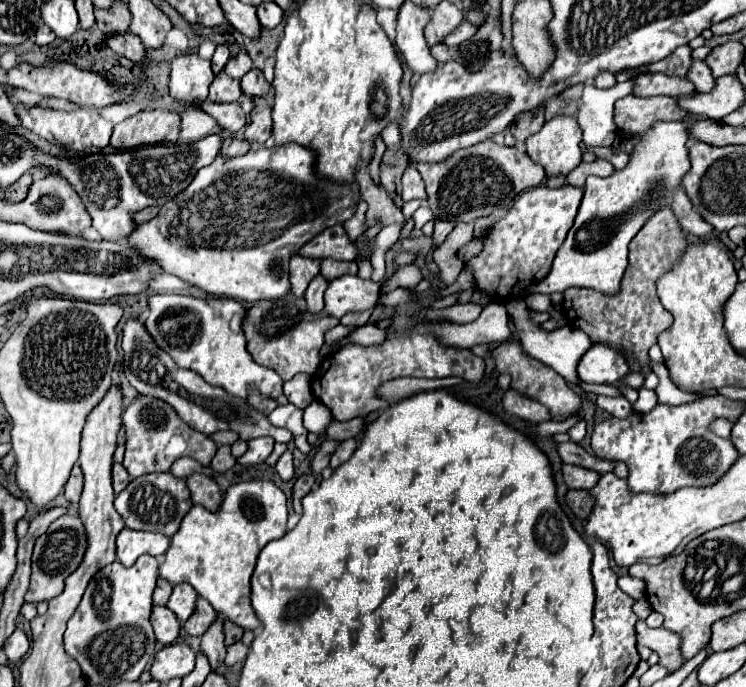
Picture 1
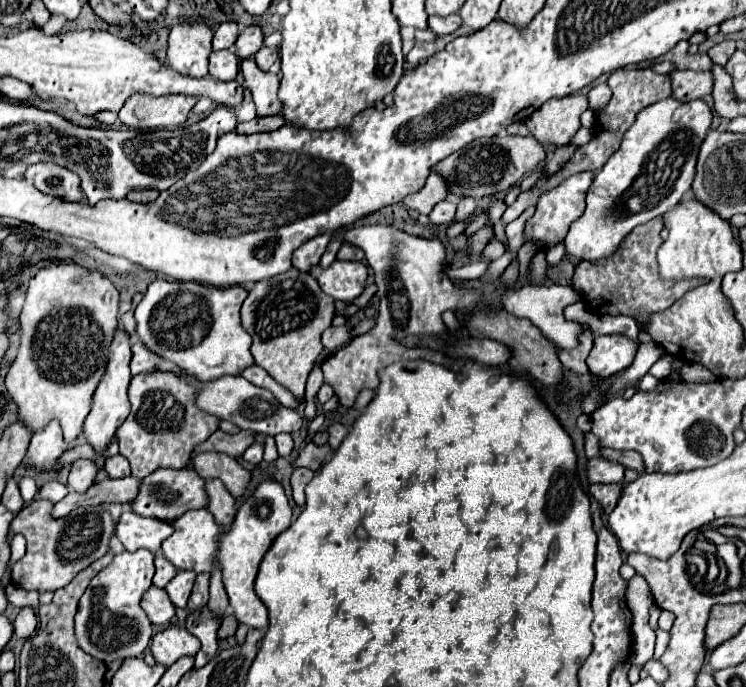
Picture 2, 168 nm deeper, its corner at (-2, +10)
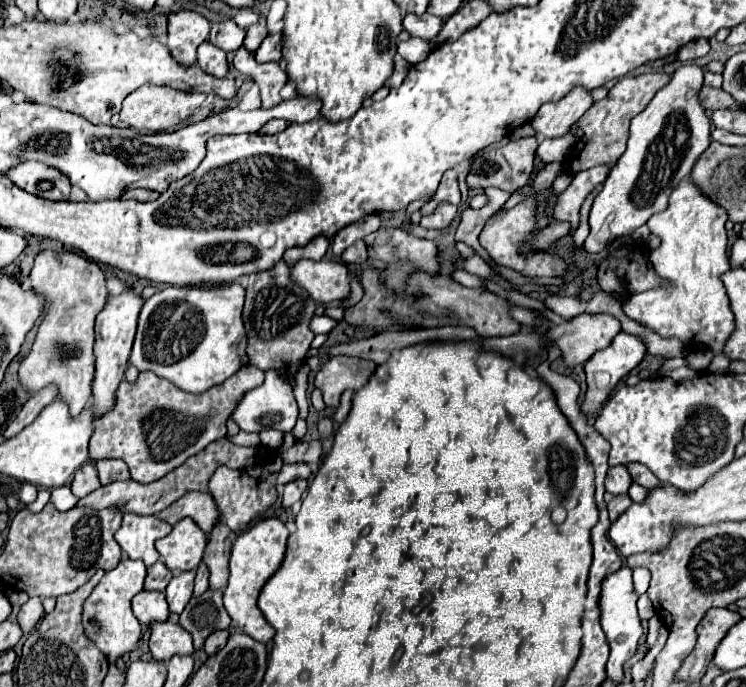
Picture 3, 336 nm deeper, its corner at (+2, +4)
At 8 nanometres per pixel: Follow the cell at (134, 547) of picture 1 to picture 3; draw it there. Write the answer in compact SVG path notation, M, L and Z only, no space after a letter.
M125 514L123 524L115 534L117 544L128 558L143 560L145 566L151 566L159 560L159 552L155 550L155 540L167 536L171 526L157 516L139 516Z

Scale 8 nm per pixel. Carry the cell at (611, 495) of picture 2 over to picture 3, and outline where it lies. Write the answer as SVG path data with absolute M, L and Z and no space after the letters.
M605 494L605 502L607 502L607 508L609 508L609 518L611 522L615 522L633 502L627 494Z

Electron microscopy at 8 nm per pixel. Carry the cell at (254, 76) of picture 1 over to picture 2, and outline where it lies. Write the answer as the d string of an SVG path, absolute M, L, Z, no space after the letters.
M263 46L263 48L255 54L255 62L257 62L259 70L263 70L263 72L267 72L267 70L273 66L275 60L277 60L277 50L271 50L271 48L267 48L267 46Z

